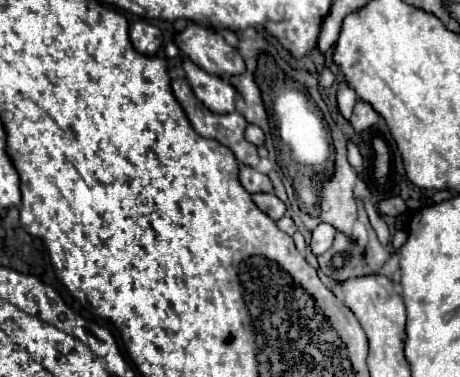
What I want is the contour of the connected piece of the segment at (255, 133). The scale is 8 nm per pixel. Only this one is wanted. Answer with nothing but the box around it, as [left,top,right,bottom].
[245,124,263,146]

